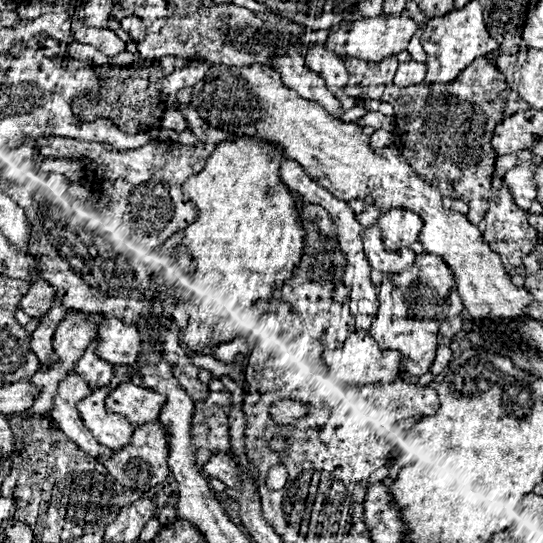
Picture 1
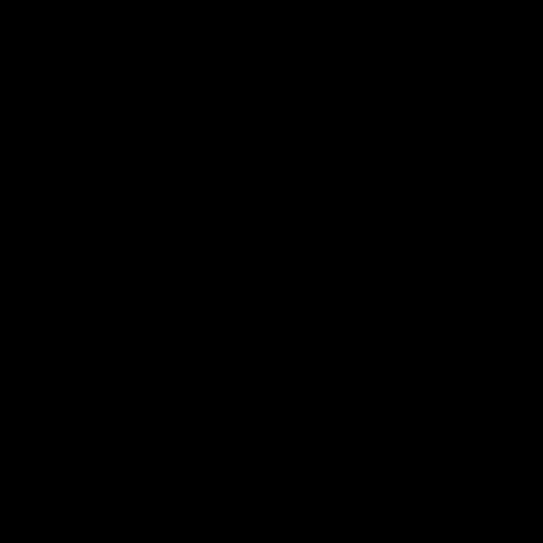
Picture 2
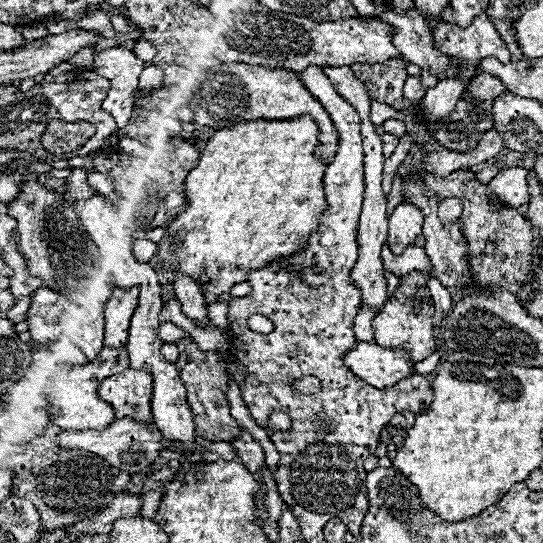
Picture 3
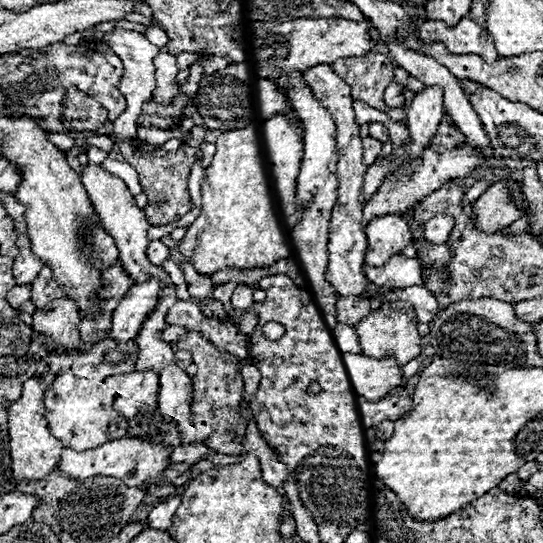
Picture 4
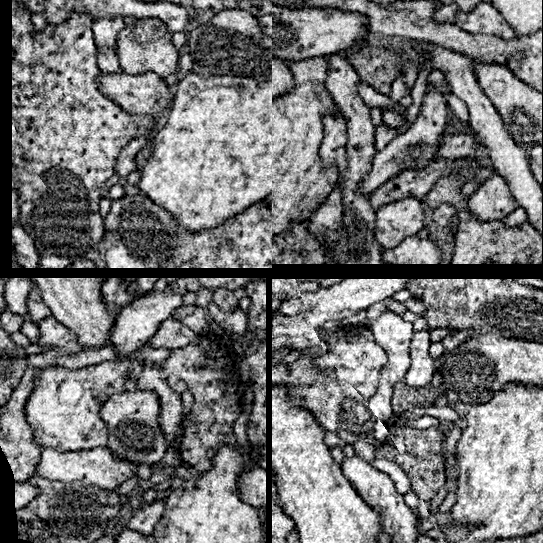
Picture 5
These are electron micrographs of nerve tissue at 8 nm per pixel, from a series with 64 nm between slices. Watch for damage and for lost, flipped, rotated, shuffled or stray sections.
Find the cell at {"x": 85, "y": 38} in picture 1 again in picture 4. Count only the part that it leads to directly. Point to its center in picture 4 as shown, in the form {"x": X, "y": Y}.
{"x": 134, "y": 48}

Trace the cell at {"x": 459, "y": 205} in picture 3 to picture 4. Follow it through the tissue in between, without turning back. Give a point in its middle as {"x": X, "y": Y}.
{"x": 437, "y": 230}

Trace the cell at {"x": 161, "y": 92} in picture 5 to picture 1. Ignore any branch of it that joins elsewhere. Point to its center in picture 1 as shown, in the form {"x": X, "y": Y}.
{"x": 361, "y": 361}

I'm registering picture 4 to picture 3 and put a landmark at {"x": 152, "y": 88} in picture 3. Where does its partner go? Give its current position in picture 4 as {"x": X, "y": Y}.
{"x": 163, "y": 74}

